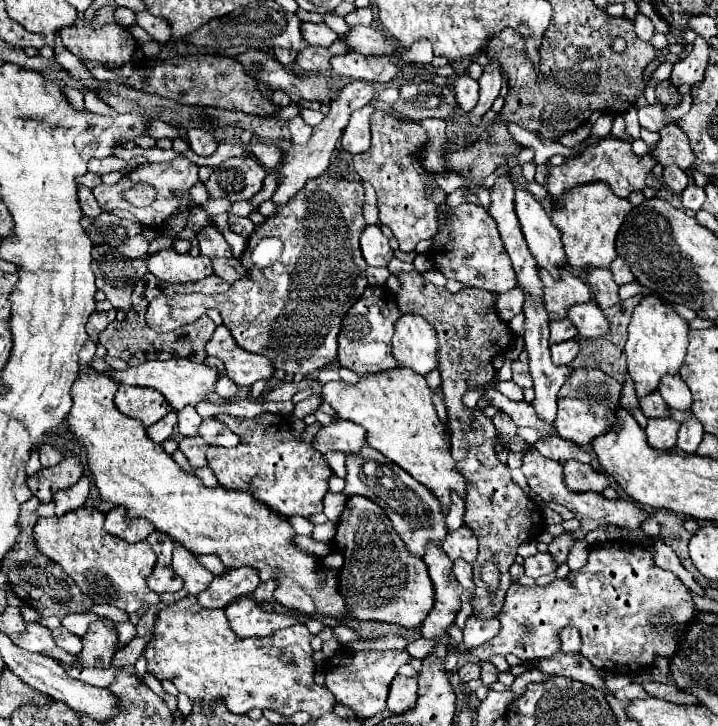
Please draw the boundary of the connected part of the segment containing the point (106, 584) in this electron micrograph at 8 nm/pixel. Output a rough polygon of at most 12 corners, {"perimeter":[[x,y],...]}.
{"perimeter":[[104,512],[38,518],[40,552],[96,604],[158,604],[156,554],[104,530]]}

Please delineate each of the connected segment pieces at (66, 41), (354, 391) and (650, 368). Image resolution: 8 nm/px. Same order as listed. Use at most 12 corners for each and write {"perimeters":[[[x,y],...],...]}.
{"perimeters":[[[112,6],[94,24],[60,32],[74,56],[116,68],[130,62],[136,38],[114,22]],[[410,368],[322,400],[440,498],[466,494],[432,390]],[[642,296],[624,346],[638,396],[678,374],[688,322]]]}

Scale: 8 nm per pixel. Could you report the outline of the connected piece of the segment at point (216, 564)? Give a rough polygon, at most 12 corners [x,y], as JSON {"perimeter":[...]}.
{"perimeter":[[194,556],[214,576],[224,574],[224,564],[214,556]]}

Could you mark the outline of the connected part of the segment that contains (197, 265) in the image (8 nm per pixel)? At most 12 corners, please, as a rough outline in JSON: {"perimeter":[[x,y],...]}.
{"perimeter":[[160,250],[148,270],[162,282],[214,274],[210,256]]}

